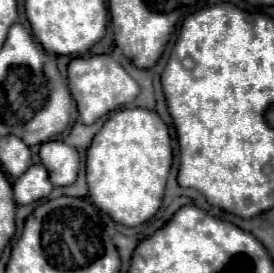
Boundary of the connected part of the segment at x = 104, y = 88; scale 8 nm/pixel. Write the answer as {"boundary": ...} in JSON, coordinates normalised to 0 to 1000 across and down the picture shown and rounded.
{"boundary":[[[398,198],[266,212],[252,227],[252,249],[245,249],[245,293],[252,293],[259,352],[281,374],[288,440],[303,454],[339,454],[347,440],[398,418],[405,403],[485,374],[493,352],[507,344],[507,308]]]}

